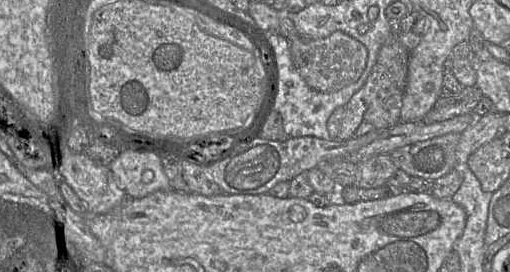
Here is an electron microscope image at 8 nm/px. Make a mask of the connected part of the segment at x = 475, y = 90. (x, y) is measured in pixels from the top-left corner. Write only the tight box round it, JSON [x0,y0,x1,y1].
[422,85,482,124]

